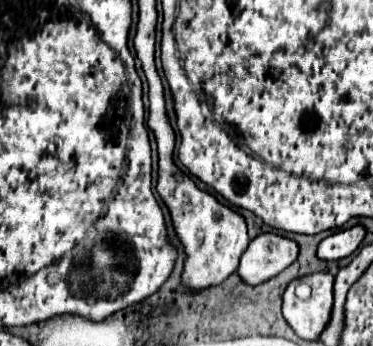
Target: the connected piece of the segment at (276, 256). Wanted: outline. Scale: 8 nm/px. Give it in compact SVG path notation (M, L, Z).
M266 232L256 236L248 244L236 272L242 282L246 282L248 286L256 286L288 268L296 260L296 256L298 246L292 240L274 232Z

